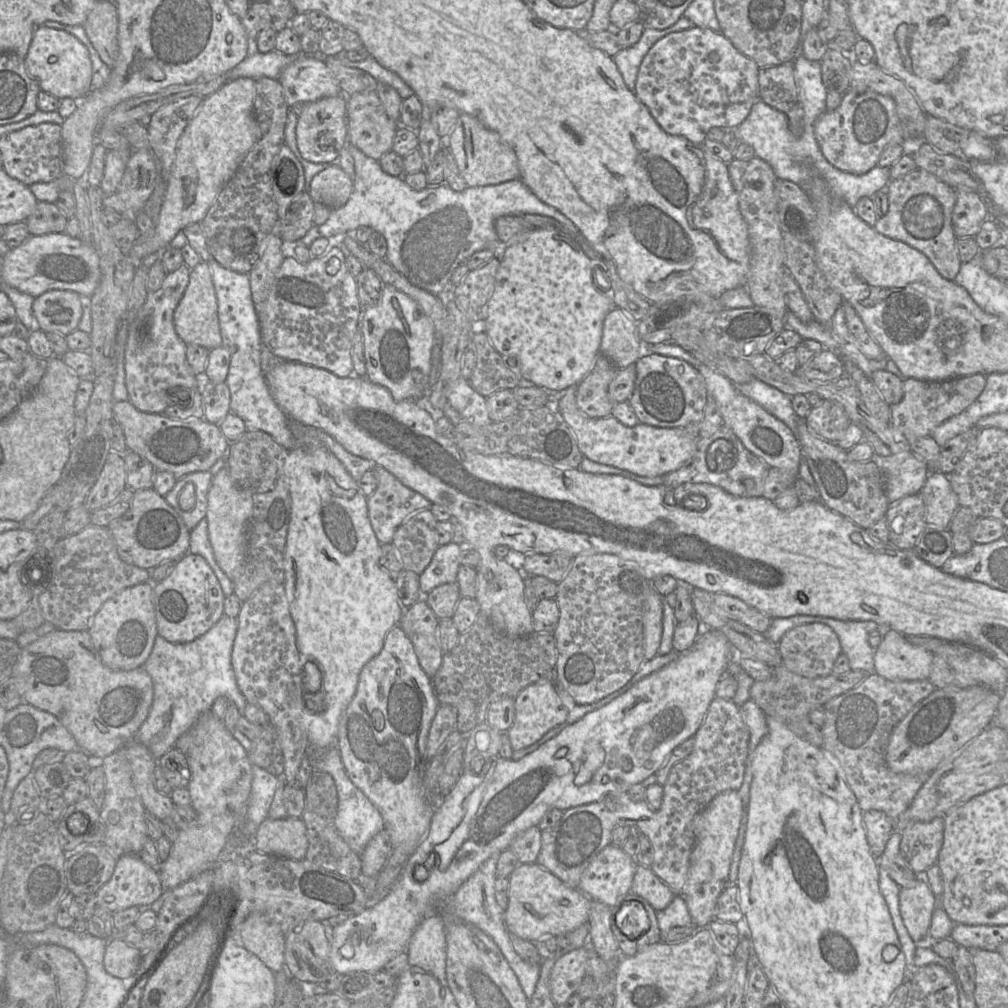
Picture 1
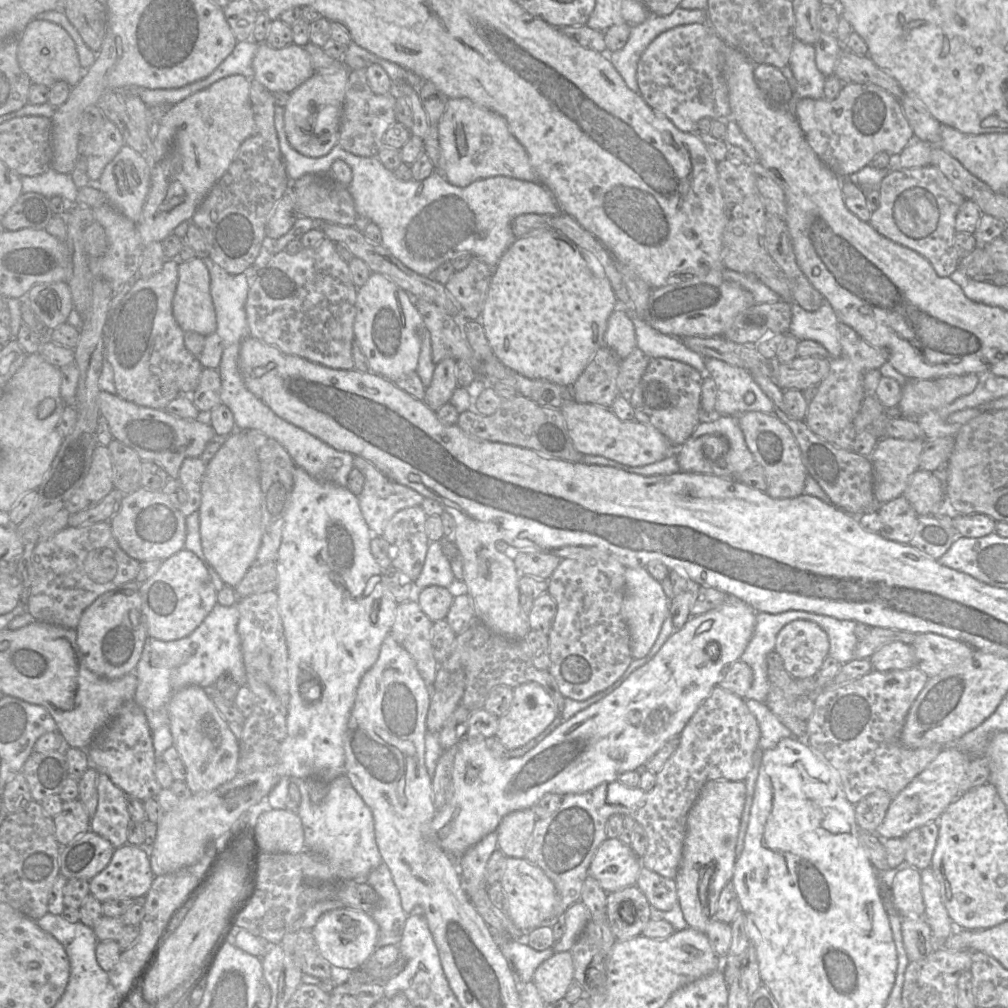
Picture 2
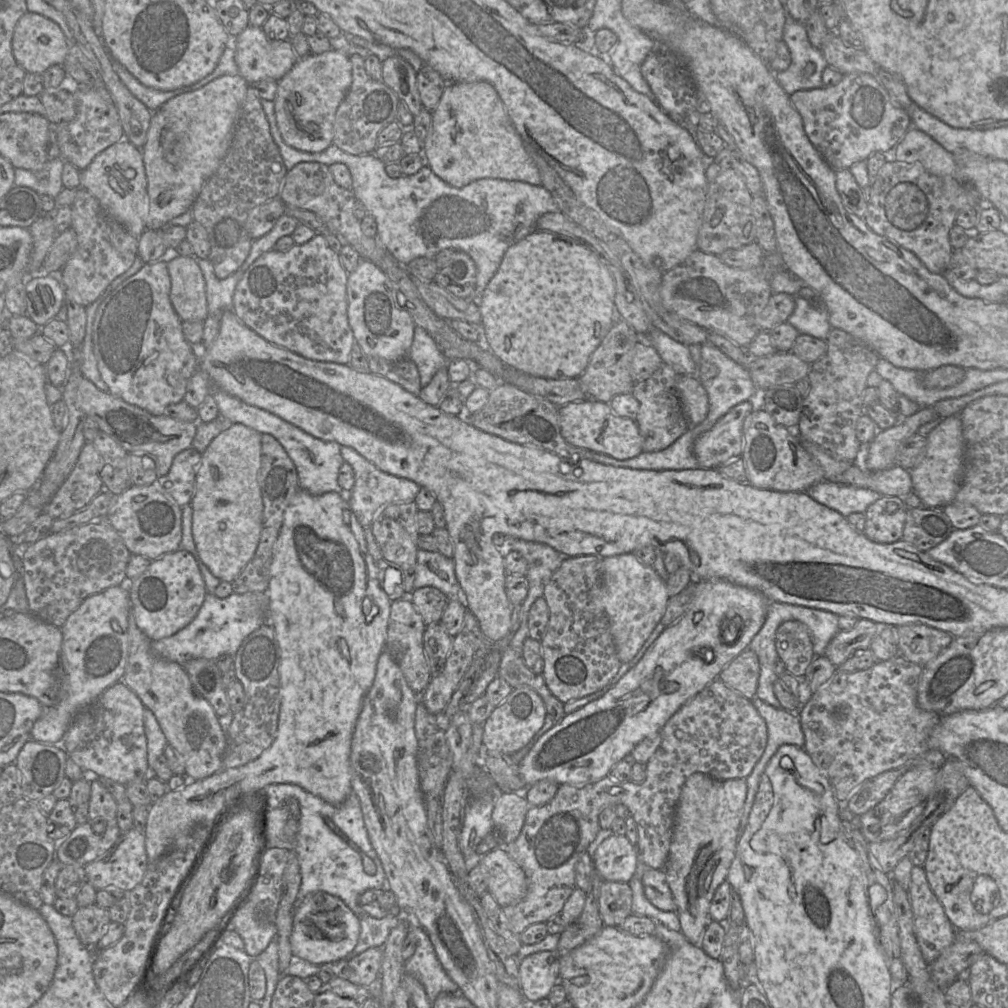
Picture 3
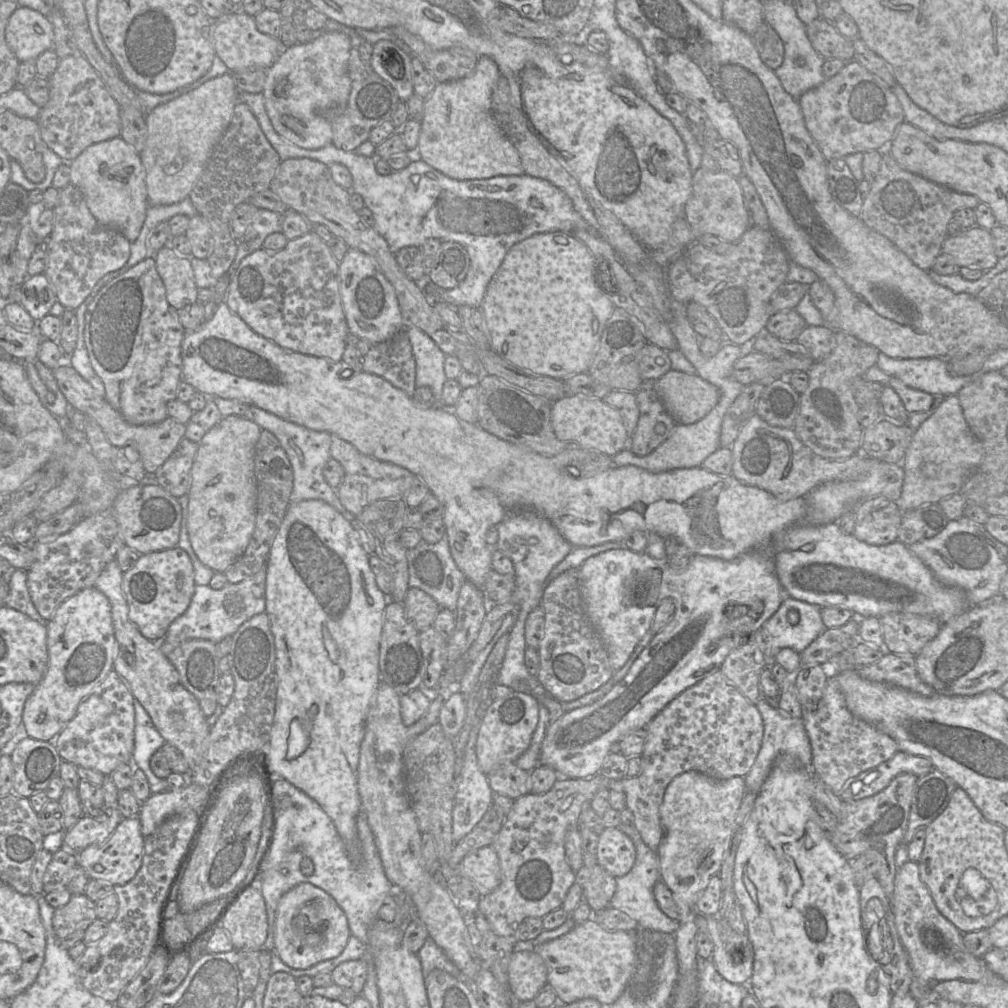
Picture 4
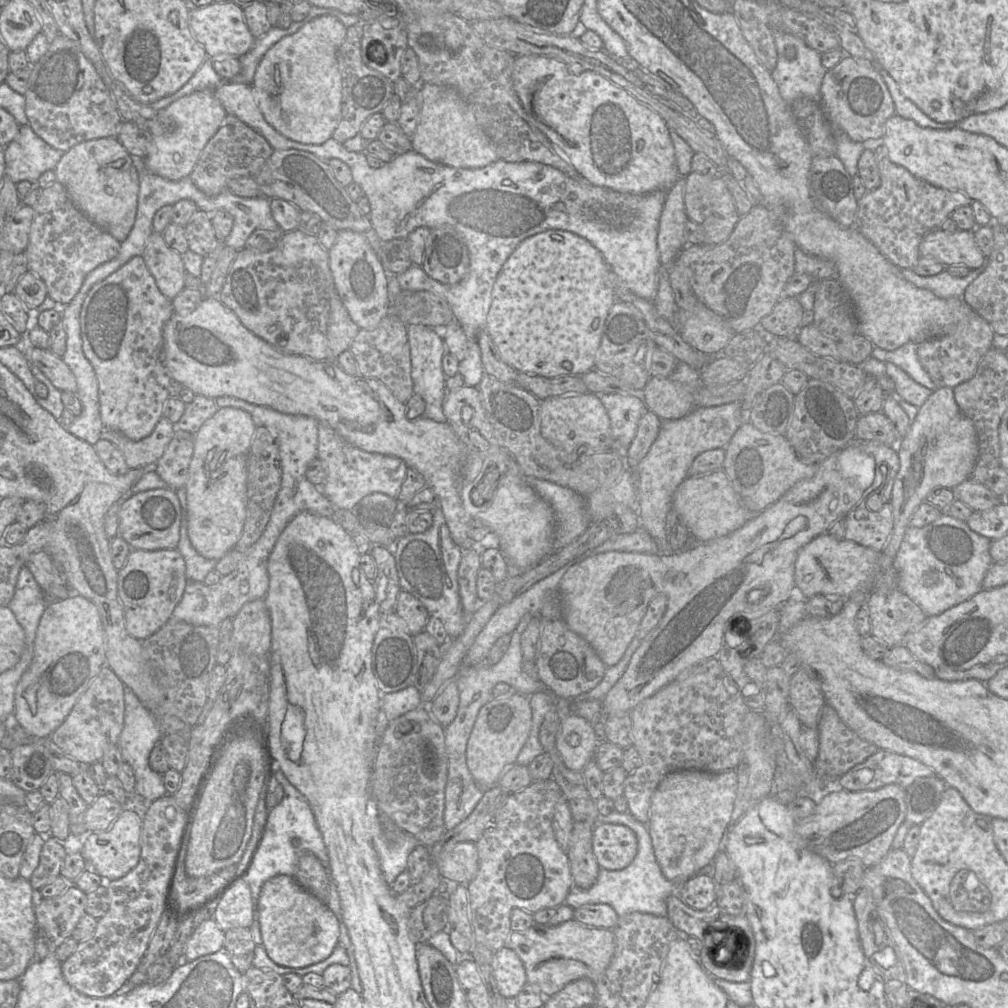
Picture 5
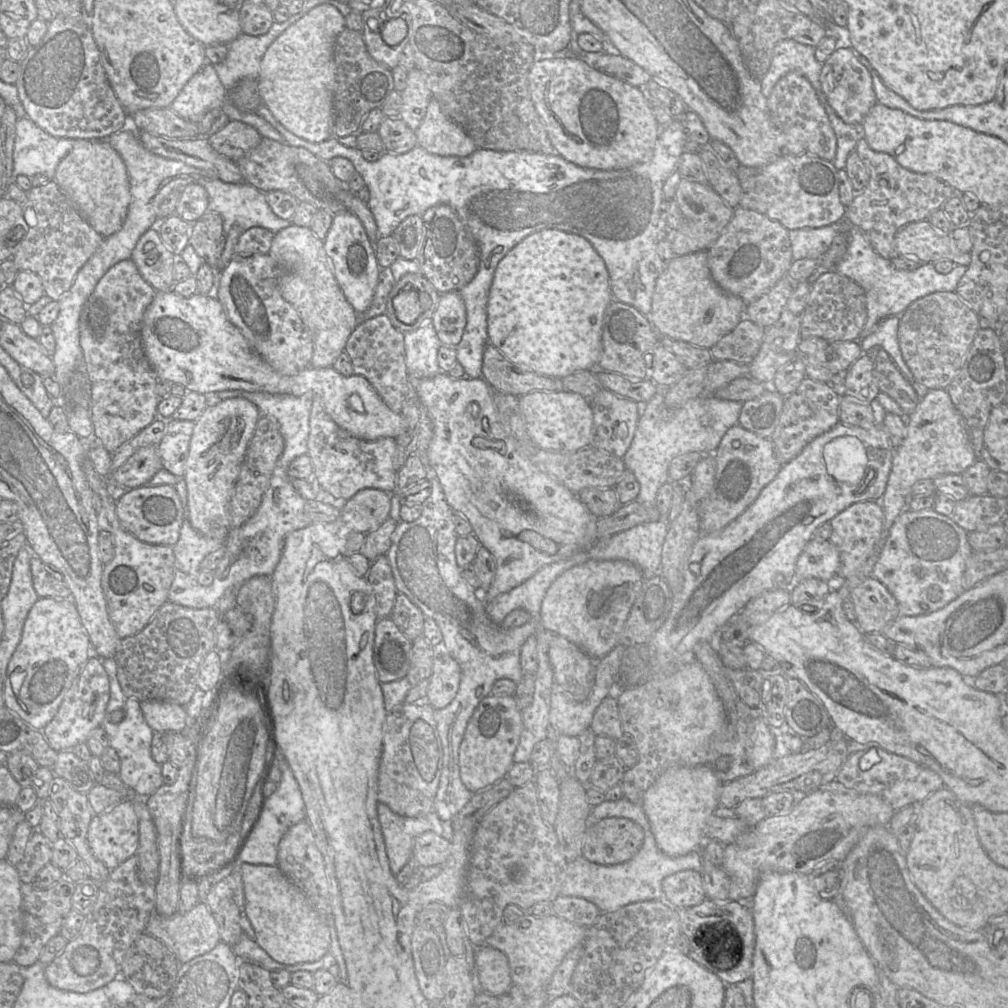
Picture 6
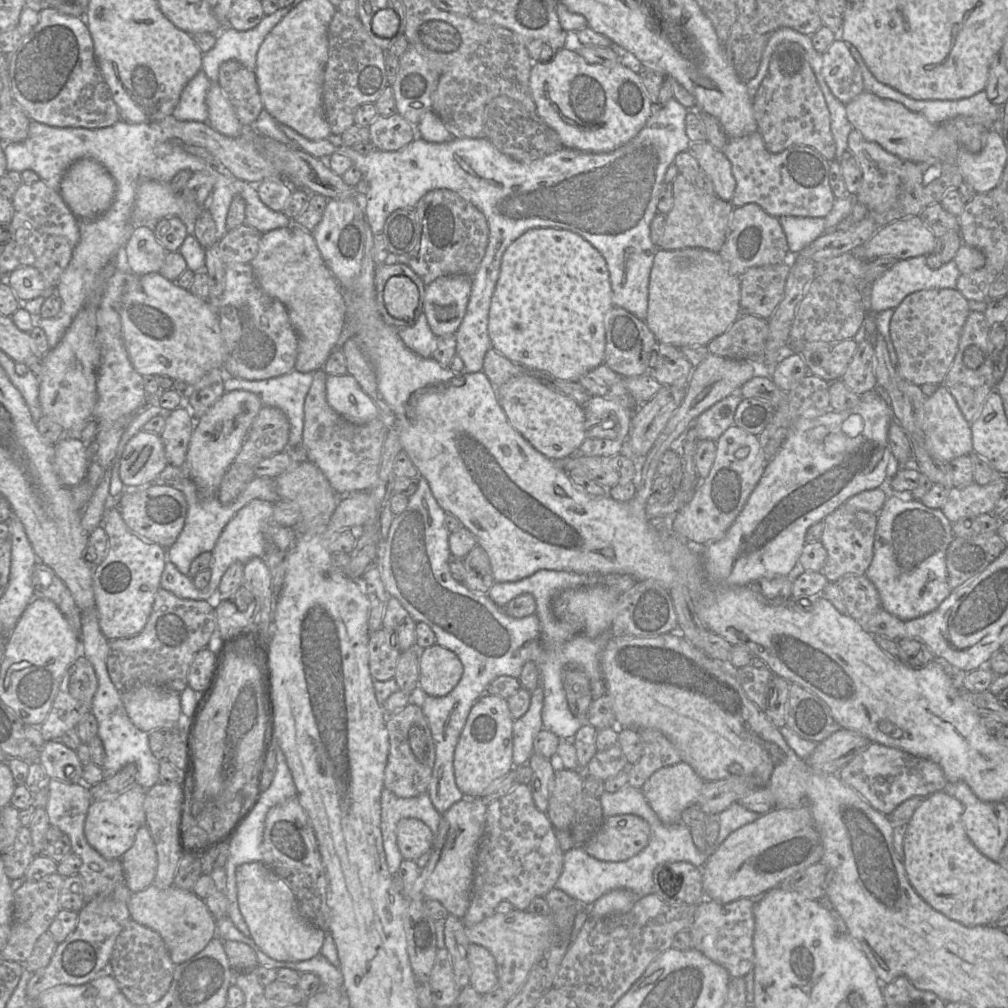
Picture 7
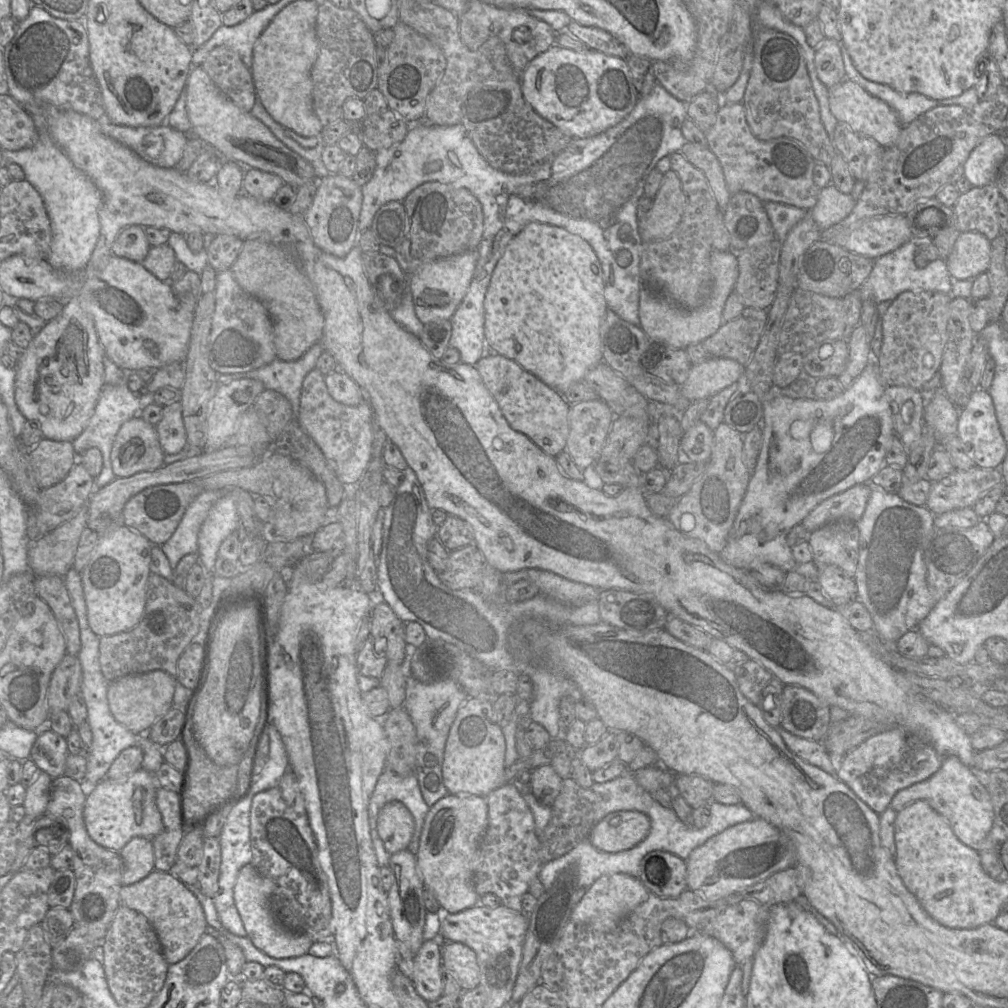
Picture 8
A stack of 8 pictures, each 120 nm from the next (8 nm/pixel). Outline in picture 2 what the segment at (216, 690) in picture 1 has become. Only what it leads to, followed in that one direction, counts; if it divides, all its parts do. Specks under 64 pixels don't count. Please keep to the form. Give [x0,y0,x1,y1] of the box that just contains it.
[134,601,246,730]

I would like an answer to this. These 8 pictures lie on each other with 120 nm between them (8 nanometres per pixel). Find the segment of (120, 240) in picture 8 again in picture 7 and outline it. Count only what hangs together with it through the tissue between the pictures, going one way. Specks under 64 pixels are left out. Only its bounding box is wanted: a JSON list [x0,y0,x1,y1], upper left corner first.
[123,225,167,275]

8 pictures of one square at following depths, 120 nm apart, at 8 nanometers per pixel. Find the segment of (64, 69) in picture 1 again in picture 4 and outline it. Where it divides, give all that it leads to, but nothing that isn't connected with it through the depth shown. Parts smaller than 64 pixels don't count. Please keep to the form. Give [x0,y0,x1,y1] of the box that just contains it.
[5,6,54,62]

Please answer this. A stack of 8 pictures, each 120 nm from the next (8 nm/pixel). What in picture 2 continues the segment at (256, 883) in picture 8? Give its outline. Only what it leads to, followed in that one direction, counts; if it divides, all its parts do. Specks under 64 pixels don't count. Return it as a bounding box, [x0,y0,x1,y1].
[311,907,379,970]

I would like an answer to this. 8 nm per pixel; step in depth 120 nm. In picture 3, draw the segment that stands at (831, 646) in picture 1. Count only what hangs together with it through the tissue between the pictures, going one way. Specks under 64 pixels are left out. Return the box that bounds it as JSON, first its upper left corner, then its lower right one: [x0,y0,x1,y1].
[776,620,815,680]

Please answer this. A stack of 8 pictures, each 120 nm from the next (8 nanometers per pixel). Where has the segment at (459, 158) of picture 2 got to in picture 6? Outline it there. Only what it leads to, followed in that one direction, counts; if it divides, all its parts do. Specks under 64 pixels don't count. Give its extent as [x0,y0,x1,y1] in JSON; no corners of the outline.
[414,97,477,157]

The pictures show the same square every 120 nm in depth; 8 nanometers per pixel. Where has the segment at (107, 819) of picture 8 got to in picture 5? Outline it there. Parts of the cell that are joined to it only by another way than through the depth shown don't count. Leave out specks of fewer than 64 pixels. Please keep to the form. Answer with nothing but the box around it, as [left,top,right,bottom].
[82,809,143,881]

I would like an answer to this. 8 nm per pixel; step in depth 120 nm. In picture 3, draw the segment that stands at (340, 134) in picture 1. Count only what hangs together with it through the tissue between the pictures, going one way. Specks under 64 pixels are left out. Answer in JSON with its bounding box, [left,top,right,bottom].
[274,50,352,153]

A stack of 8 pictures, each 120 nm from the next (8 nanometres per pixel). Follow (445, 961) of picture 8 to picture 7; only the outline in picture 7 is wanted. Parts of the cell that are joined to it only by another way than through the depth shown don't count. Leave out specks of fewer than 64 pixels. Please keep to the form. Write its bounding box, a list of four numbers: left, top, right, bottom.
[467,943,499,994]

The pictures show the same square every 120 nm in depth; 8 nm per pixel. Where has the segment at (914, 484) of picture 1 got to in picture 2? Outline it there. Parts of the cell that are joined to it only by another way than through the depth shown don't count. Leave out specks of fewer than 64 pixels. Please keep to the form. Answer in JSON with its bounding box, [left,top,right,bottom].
[869,437,924,505]

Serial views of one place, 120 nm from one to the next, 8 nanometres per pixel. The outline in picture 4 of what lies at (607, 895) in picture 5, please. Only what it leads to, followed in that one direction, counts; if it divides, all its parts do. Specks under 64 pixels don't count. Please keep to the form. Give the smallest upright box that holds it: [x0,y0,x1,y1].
[609,823,679,934]

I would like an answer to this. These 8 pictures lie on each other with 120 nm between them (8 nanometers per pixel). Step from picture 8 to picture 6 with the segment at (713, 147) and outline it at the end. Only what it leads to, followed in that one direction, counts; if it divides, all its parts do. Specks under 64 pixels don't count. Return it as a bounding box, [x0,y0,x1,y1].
[736,155,846,230]

